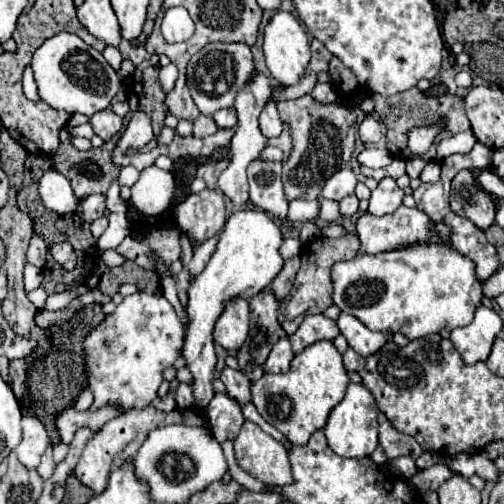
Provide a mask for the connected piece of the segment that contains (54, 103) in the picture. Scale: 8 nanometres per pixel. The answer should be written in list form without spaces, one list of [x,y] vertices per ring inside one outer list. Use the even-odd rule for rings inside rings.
[[[60,32],[60,34],[52,36],[34,52],[32,72],[34,72],[40,100],[46,102],[50,108],[66,110],[70,114],[78,112],[84,116],[92,116],[100,110],[106,110],[122,86],[120,76],[110,68],[110,64],[104,60],[104,56],[100,52],[96,52],[94,48],[90,48],[76,34],[68,34],[68,32]],[[72,54],[88,56],[88,62],[80,62],[80,64],[84,64],[84,68],[74,68],[72,64],[68,64],[68,58]]]

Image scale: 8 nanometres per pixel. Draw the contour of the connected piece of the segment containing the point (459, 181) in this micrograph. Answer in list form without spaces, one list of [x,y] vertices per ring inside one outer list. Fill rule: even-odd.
[[[458,172],[452,180],[450,206],[458,216],[472,220],[480,230],[494,224],[494,202],[470,172]]]

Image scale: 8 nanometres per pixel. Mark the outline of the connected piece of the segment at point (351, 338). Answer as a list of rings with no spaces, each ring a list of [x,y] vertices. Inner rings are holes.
[[[340,314],[336,320],[336,326],[340,328],[340,334],[348,340],[348,346],[354,348],[360,356],[368,358],[374,352],[378,352],[386,344],[386,336],[380,332],[368,330],[358,318],[350,314]]]

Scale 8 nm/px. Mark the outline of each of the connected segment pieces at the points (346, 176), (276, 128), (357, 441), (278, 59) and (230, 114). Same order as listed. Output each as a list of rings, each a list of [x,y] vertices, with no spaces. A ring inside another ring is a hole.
[[[342,168],[326,182],[326,186],[322,188],[322,196],[332,198],[332,200],[342,200],[344,196],[354,192],[356,182],[358,182],[356,174],[350,168]]]
[[[268,102],[260,114],[260,132],[262,136],[266,136],[268,140],[276,138],[282,134],[282,120],[278,116],[278,110],[276,110],[276,102]]]
[[[350,382],[344,400],[332,410],[324,428],[328,446],[342,458],[364,458],[370,456],[378,446],[378,406],[374,396],[362,386]]]
[[[278,10],[270,18],[270,22],[264,28],[264,46],[262,48],[264,48],[264,56],[266,56],[266,66],[278,84],[296,84],[302,78],[302,74],[310,62],[310,40],[308,40],[306,30],[302,28],[302,24],[290,12]]]
[[[222,108],[214,114],[214,120],[218,128],[234,128],[238,124],[238,114],[236,108]]]

